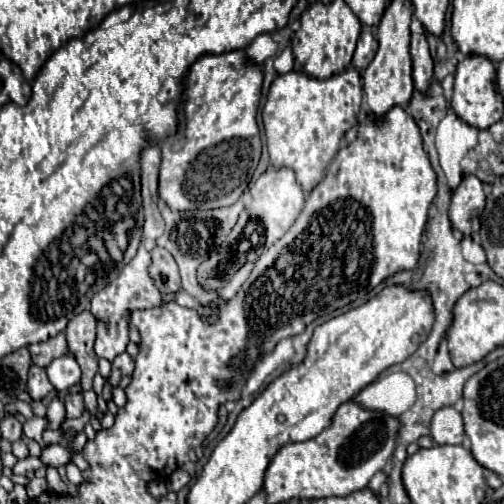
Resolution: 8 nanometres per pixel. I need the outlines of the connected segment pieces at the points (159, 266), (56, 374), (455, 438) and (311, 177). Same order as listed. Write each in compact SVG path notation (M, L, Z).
M152 249L152 265L150 265L150 277L154 277L160 293L176 293L180 289L180 273L174 257L162 249Z
M66 353L58 359L54 359L48 367L48 379L58 391L68 391L72 385L80 383L80 367L74 359L74 355Z
M442 407L432 417L432 439L438 445L460 445L464 443L464 423L460 411L454 407Z
M350 67L342 75L326 81L312 79L304 73L290 71L270 85L262 121L272 167L288 167L296 173L296 181L304 191L314 189L322 181L322 173L338 153L346 133L358 125L362 111L360 73Z

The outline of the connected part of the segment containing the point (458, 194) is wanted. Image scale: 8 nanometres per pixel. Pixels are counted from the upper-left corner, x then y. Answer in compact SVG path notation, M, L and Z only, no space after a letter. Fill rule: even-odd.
M464 175L462 183L452 191L452 205L450 205L450 221L452 227L470 235L472 231L480 229L478 215L484 211L484 189L482 181L476 175Z

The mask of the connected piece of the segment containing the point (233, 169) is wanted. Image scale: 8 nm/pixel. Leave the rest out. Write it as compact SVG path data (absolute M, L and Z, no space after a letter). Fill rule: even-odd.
M242 49L220 55L202 55L184 81L184 119L176 135L160 143L160 197L170 209L228 207L246 189L258 159L260 131L256 109L262 91L262 69ZM204 151L204 157L198 157Z

